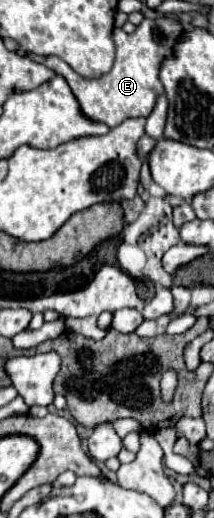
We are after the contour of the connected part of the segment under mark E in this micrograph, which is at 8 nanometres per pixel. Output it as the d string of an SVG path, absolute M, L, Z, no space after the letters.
M143 18L143 22L137 26L133 34L127 34L121 28L115 28L113 30L113 42L117 48L115 64L111 72L103 74L101 78L91 78L91 80L75 74L71 66L57 56L37 56L33 53L29 53L28 56L49 66L51 70L55 70L59 76L63 76L69 82L77 102L81 104L81 114L85 118L103 122L109 128L115 128L117 124L121 124L127 118L141 118L141 116L147 118L151 114L155 100L157 100L157 92L153 88L163 88L157 76L161 60L167 54L171 54L171 46L177 40L181 30L183 28L173 18L159 18L159 20Z

